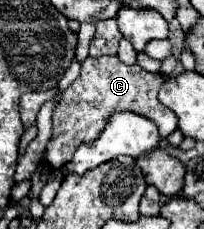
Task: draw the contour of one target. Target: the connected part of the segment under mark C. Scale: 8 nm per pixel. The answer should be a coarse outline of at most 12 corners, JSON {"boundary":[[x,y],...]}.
{"boundary":[[116,55],[82,61],[56,101],[50,169],[98,139],[114,111],[154,121],[178,119],[156,97],[160,73]]}

